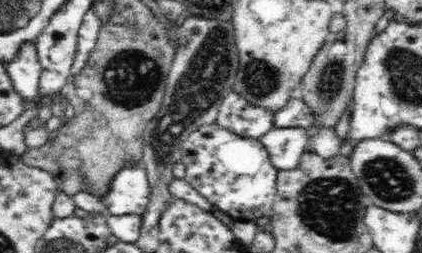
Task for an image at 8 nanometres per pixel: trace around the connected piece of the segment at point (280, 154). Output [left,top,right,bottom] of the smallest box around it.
[261,128,308,170]

